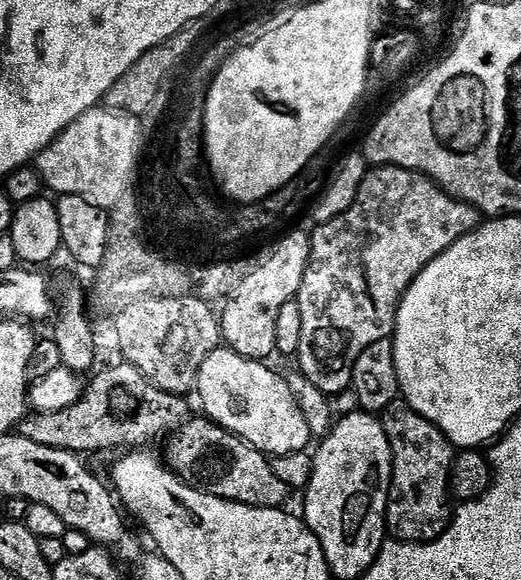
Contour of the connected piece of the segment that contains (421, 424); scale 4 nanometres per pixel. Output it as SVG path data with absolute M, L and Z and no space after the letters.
M404 401L392 403L386 411L380 412L379 418L383 425L383 429L387 433L387 441L393 450L393 480L389 483L389 508L385 511L385 526L388 534L392 536L394 540L402 543L429 543L432 539L438 539L438 537L440 537L440 535L449 527L449 521L451 518L451 507L449 511L449 503L451 504L451 496L449 494L449 466L453 464L455 448L436 425L431 421L424 419L418 411L414 411L413 408Z

